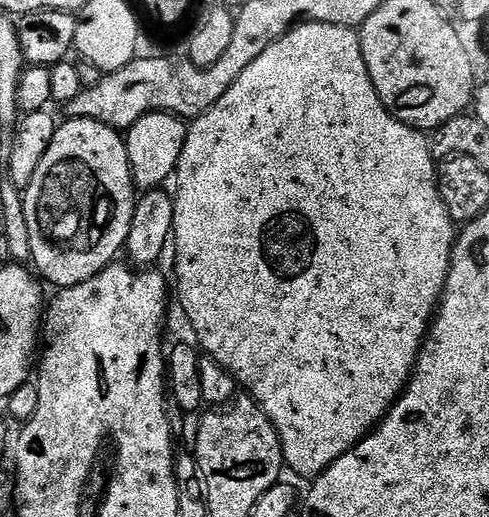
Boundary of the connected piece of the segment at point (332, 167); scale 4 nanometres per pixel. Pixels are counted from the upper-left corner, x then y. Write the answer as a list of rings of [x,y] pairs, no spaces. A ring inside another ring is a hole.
[[[306,20],[260,52],[260,56],[240,72],[240,80],[236,80],[236,84],[232,84],[232,88],[228,88],[204,116],[189,123],[178,161],[177,182],[178,187],[172,190],[172,254],[174,250],[178,298],[198,337],[197,345],[209,357],[215,358],[270,417],[282,441],[285,465],[289,469],[291,466],[300,477],[313,480],[357,446],[401,398],[418,365],[422,343],[446,289],[456,241],[456,223],[438,191],[438,172],[431,143],[423,131],[405,126],[386,111],[364,64],[358,34],[351,27]]]

